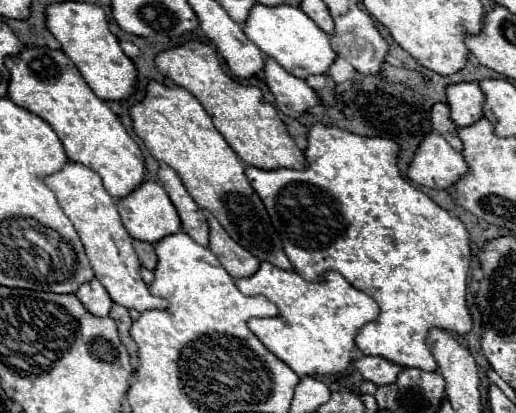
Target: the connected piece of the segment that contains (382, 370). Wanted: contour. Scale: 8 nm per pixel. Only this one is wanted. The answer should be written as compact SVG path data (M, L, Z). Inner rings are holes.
M361 356L355 362L355 366L359 374L363 376L363 380L371 380L375 386L385 386L385 384L395 382L395 378L401 372L401 366L379 356Z

